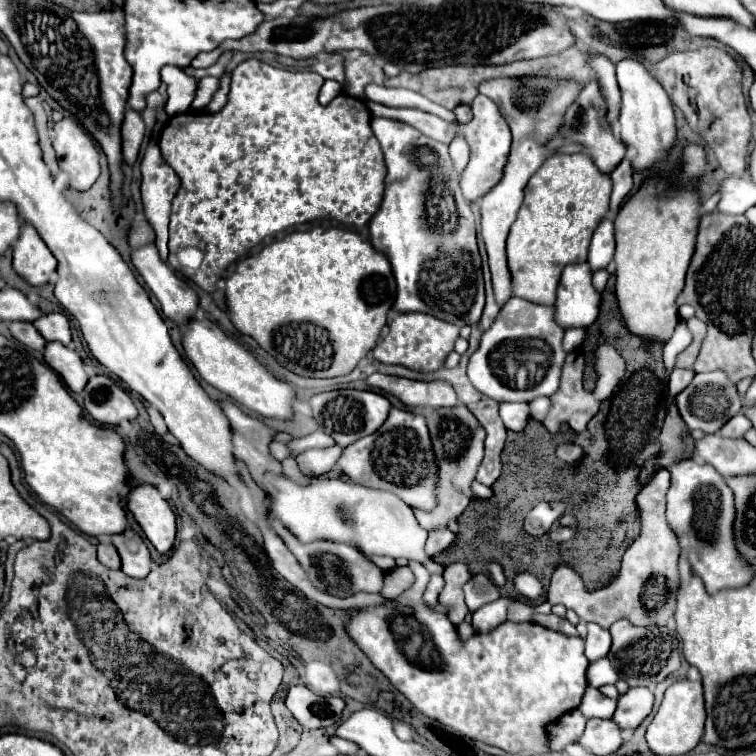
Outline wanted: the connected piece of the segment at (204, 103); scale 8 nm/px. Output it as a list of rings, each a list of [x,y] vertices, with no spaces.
[[[201,78],[191,108],[193,110],[205,110],[209,106],[209,102],[213,100],[217,90],[219,90],[219,78]]]

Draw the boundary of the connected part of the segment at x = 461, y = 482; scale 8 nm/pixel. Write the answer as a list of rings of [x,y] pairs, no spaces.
[[[457,404],[453,408],[437,408],[427,412],[427,428],[435,452],[435,462],[437,462],[437,506],[431,510],[421,510],[413,508],[415,518],[425,530],[431,530],[435,526],[445,526],[449,518],[457,518],[467,504],[473,498],[471,492],[471,482],[475,480],[477,468],[483,458],[483,442],[485,442],[485,430],[477,422],[471,410],[465,408],[465,404]]]

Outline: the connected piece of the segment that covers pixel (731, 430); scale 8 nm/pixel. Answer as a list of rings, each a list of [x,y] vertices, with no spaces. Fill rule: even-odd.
[[[735,416],[731,418],[723,428],[721,428],[721,434],[723,436],[743,436],[747,430],[749,430],[749,422],[743,418],[743,416]]]

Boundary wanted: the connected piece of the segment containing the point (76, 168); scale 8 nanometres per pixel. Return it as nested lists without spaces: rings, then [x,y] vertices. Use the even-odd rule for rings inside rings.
[[[63,118],[53,124],[53,148],[57,164],[69,176],[75,190],[89,190],[99,178],[99,146],[85,126],[75,118]]]

